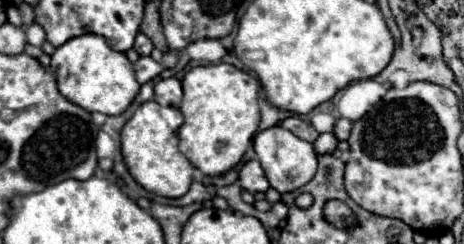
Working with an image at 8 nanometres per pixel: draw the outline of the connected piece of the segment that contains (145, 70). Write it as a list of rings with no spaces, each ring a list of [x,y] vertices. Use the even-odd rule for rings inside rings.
[[[140,56],[140,58],[136,60],[134,68],[136,68],[136,80],[138,80],[140,84],[146,84],[146,82],[158,78],[160,72],[164,70],[162,64],[156,62],[156,60],[152,60],[150,56]]]

